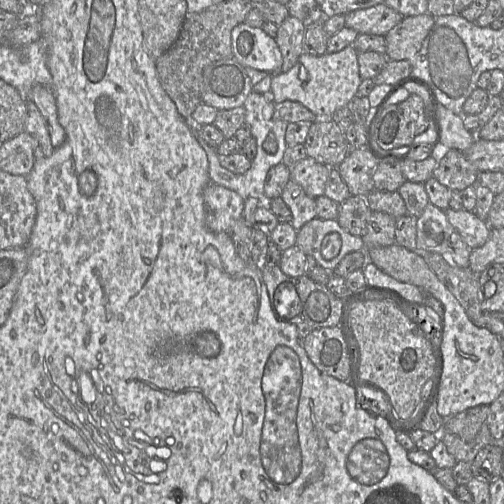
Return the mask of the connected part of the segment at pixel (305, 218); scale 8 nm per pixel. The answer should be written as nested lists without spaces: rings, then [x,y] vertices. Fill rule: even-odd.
[[[293,180],[286,184],[281,197],[292,213],[291,224],[296,231],[317,217],[315,199],[309,197]]]

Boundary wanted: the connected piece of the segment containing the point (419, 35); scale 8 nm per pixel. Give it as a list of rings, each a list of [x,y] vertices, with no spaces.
[[[429,13],[404,17],[384,37],[388,60],[410,60],[415,56],[432,26],[435,17]]]

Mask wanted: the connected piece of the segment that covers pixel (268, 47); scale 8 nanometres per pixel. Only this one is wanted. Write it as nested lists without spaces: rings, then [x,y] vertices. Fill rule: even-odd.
[[[245,22],[233,28],[231,34],[232,55],[244,67],[251,67],[268,73],[276,73],[282,66],[282,54],[274,38],[261,28],[247,25]]]

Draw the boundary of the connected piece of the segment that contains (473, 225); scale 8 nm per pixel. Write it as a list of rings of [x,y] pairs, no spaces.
[[[448,208],[445,214],[449,223],[457,230],[469,248],[479,248],[488,240],[492,228],[474,211],[465,209],[456,211]]]

